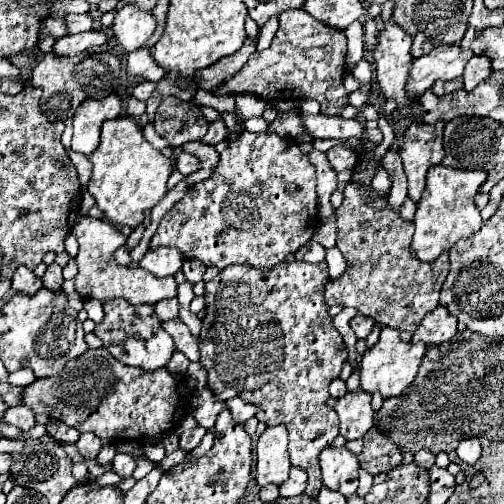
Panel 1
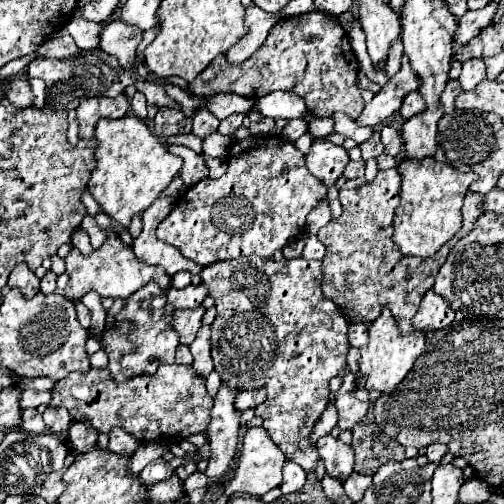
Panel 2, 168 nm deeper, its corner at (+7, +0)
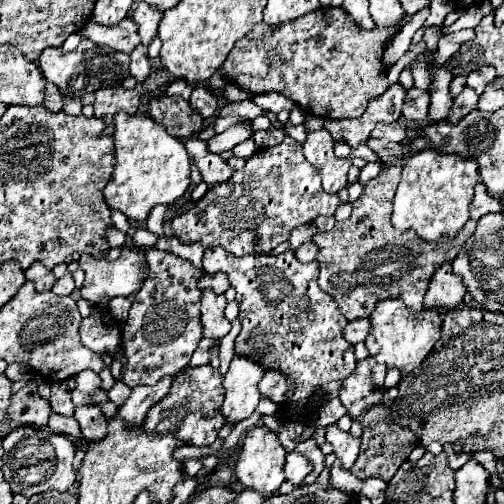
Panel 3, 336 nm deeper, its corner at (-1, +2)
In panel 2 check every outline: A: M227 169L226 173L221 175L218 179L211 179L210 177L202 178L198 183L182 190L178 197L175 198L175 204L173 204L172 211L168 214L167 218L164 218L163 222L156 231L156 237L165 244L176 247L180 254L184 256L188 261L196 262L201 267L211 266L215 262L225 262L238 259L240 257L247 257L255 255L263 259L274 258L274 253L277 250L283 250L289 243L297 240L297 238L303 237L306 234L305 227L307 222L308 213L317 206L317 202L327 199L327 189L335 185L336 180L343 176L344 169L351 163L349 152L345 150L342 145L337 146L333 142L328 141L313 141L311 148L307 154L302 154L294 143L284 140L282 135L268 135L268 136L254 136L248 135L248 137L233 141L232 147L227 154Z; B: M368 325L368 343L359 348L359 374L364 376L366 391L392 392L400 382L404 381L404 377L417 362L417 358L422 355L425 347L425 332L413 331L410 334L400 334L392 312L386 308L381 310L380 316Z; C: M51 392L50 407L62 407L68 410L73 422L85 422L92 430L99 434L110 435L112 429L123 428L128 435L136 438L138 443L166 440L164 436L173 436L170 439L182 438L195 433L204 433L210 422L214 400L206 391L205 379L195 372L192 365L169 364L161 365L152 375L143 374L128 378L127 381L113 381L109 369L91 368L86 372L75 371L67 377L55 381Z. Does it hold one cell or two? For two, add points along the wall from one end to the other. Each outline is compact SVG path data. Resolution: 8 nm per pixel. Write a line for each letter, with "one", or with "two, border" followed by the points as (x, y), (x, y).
A: two, border (305, 155), (304, 161), (307, 169), (326, 189)
B: one
C: one

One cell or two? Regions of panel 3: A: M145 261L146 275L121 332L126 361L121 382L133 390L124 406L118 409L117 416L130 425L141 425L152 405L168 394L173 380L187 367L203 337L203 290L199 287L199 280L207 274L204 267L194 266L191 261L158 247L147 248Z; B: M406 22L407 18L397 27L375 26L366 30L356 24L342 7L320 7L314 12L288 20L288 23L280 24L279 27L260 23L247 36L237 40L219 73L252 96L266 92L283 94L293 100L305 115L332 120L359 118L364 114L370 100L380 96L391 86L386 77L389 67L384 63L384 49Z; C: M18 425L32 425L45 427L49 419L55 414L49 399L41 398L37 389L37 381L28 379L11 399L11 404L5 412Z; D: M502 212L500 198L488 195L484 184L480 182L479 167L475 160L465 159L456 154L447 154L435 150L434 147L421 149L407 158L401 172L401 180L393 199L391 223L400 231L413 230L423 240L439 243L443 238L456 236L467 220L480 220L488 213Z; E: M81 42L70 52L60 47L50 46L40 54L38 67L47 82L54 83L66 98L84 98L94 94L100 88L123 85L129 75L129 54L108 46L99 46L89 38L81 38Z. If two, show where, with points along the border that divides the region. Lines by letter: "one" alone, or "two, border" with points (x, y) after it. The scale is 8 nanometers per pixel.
A: two, border (178, 372), (175, 371), (164, 375), (152, 384), (137, 385), (133, 388)
B: one
C: one
D: two, border (479, 181), (473, 188), (473, 195), (469, 203), (468, 211), (470, 218)
E: one

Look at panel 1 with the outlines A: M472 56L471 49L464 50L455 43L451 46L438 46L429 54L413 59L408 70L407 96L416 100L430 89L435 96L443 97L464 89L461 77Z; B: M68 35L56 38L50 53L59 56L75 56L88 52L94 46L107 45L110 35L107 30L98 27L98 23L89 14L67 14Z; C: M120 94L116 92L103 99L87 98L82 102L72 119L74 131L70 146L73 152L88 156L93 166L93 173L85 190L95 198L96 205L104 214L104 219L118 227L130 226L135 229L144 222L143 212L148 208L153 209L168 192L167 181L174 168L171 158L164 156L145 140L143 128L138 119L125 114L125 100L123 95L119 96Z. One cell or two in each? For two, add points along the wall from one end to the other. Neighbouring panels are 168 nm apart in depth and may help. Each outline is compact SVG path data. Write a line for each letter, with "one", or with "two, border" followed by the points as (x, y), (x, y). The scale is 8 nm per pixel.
A: two, border (460, 78), (437, 80), (429, 88)
B: two, border (97, 27), (82, 32), (68, 35)
C: two, border (124, 114), (108, 118), (100, 126), (98, 143), (88, 157)

